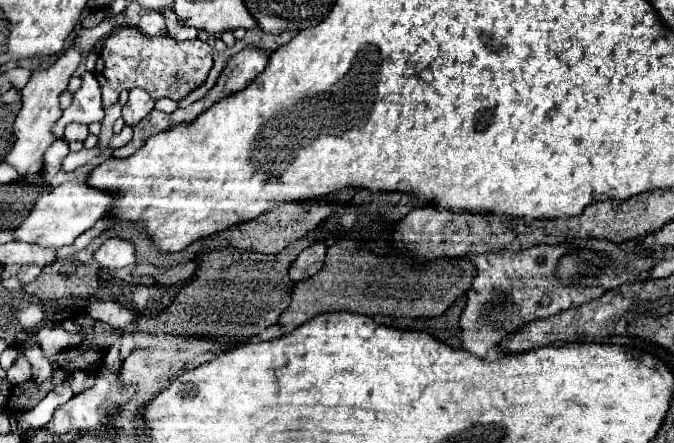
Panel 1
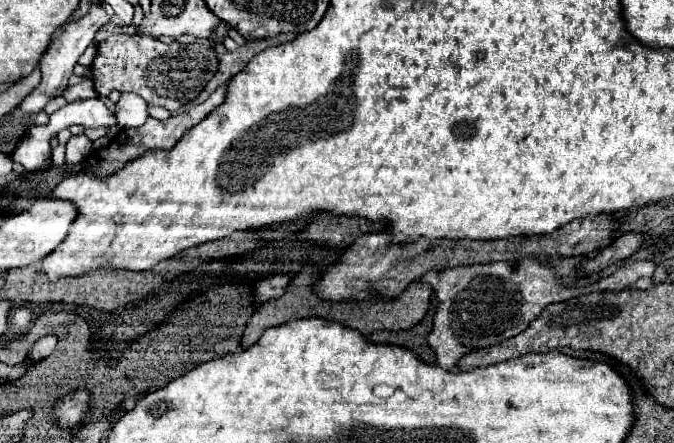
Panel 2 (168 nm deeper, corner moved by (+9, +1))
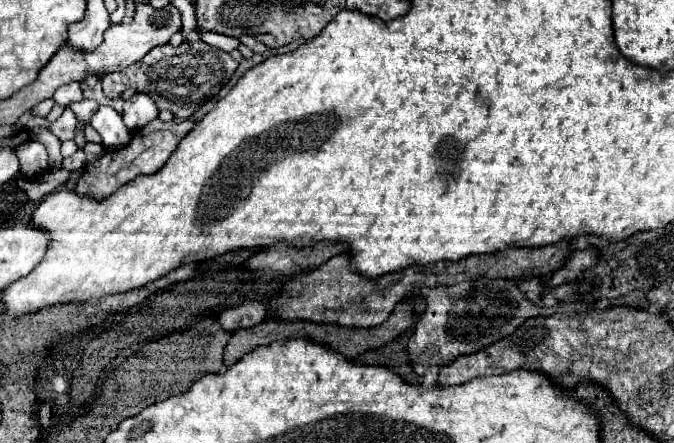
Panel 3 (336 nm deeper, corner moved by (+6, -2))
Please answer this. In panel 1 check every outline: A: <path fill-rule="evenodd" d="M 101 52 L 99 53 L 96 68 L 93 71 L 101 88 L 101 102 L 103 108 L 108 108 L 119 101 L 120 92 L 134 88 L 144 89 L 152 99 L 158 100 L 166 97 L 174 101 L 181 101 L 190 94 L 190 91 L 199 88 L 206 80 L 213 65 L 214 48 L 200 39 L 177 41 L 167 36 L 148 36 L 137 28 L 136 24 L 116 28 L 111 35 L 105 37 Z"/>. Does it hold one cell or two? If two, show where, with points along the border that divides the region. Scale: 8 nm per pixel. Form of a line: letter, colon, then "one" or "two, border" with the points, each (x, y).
A: one

